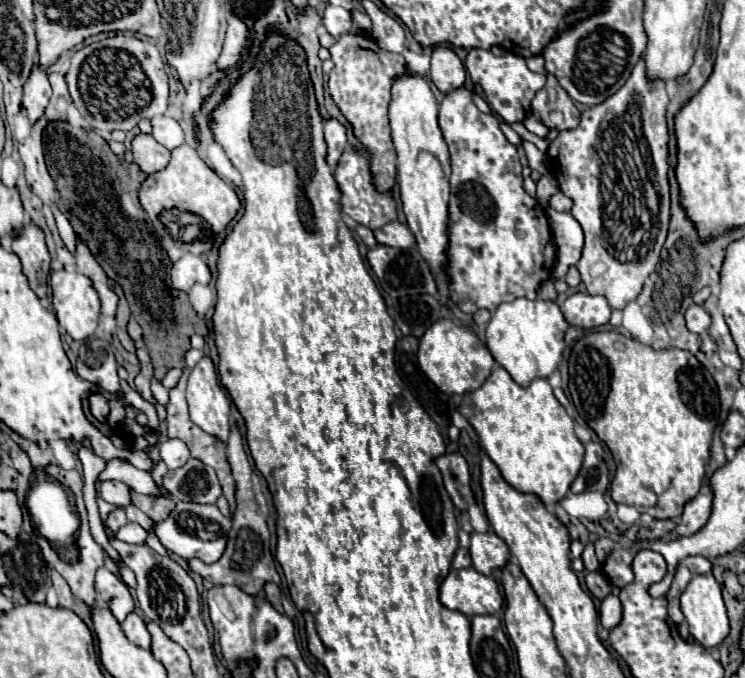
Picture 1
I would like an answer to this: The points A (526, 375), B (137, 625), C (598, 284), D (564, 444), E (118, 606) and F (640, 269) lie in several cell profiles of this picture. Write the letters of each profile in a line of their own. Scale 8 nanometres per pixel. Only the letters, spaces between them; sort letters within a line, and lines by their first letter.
A
B
C F
D
E

